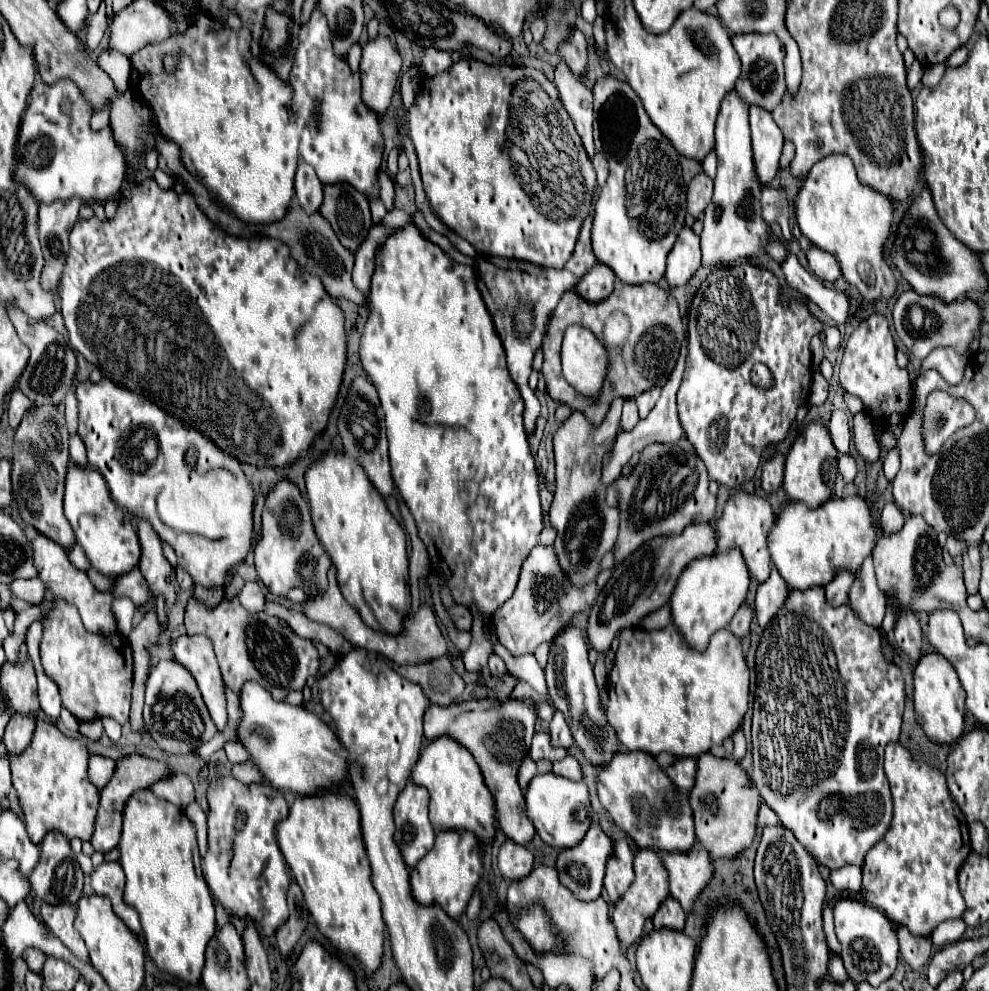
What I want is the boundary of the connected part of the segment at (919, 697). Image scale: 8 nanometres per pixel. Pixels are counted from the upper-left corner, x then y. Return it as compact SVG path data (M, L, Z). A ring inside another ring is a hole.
M938 653L924 655L914 669L914 715L924 735L938 745L952 745L964 733L964 689L954 667Z

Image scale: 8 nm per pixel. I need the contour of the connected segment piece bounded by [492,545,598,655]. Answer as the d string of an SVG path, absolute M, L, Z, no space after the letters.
M536 545L524 561L514 595L494 613L492 627L498 635L498 641L510 653L532 653L536 645L554 639L566 625L570 625L576 613L590 609L596 601L596 595L596 581L590 581L584 587L576 587L570 581L570 577L562 571L556 551L552 547Z

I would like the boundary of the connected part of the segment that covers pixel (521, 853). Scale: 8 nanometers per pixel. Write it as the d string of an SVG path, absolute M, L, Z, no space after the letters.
M506 839L498 853L498 869L504 879L520 881L530 875L534 863L534 855L526 845L518 845L510 839Z

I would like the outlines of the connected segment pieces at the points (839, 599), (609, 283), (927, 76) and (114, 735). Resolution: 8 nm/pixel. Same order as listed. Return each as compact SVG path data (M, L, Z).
M840 571L826 587L824 587L824 595L826 595L826 601L832 603L832 605L842 605L846 603L846 597L848 597L848 589L850 585L854 583L854 575L848 573L848 571Z
M596 263L588 273L584 273L578 279L574 289L582 299L596 303L596 301L606 299L612 293L614 283L616 283L616 279L614 279L612 269L606 269L606 265Z
M931 65L925 67L924 75L922 77L922 84L927 87L934 87L940 82L940 77L944 75L946 66L943 65Z
M102 717L102 723L104 723L104 731L106 735L112 739L112 741L118 741L120 739L120 723L110 719L110 717Z

